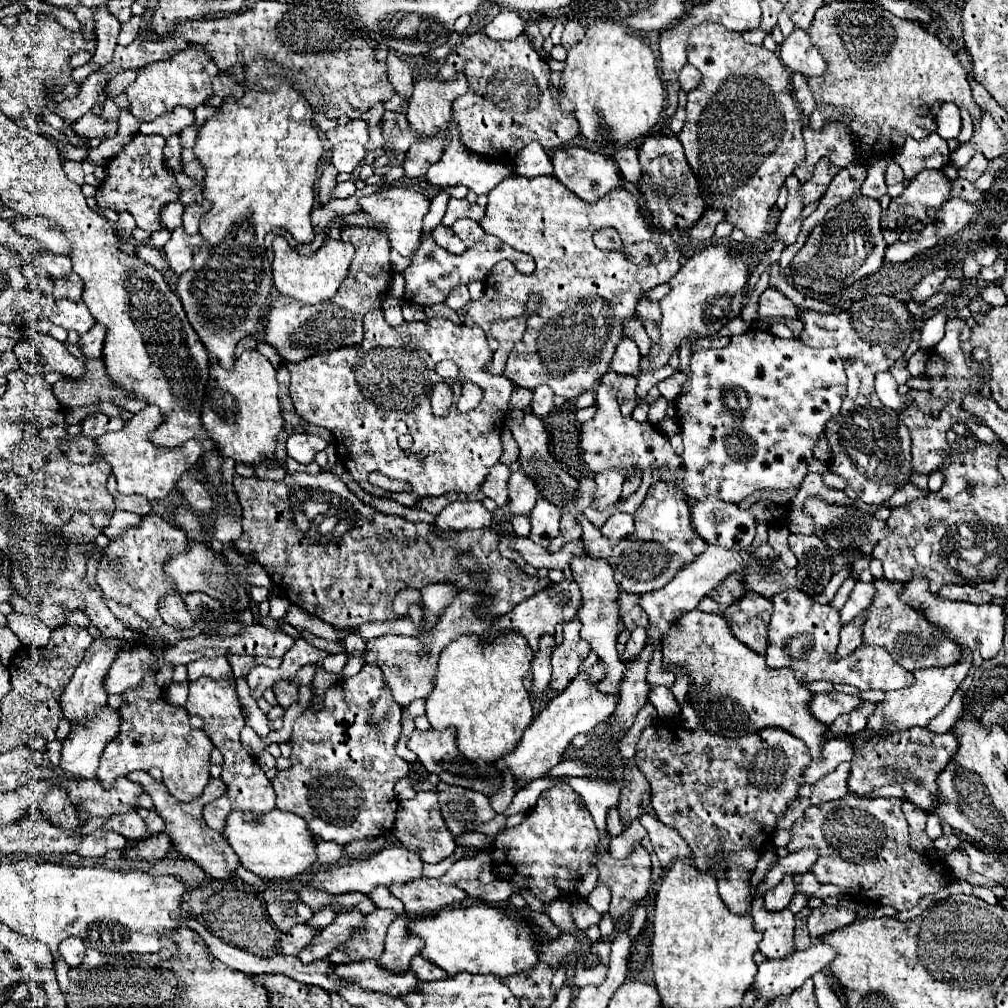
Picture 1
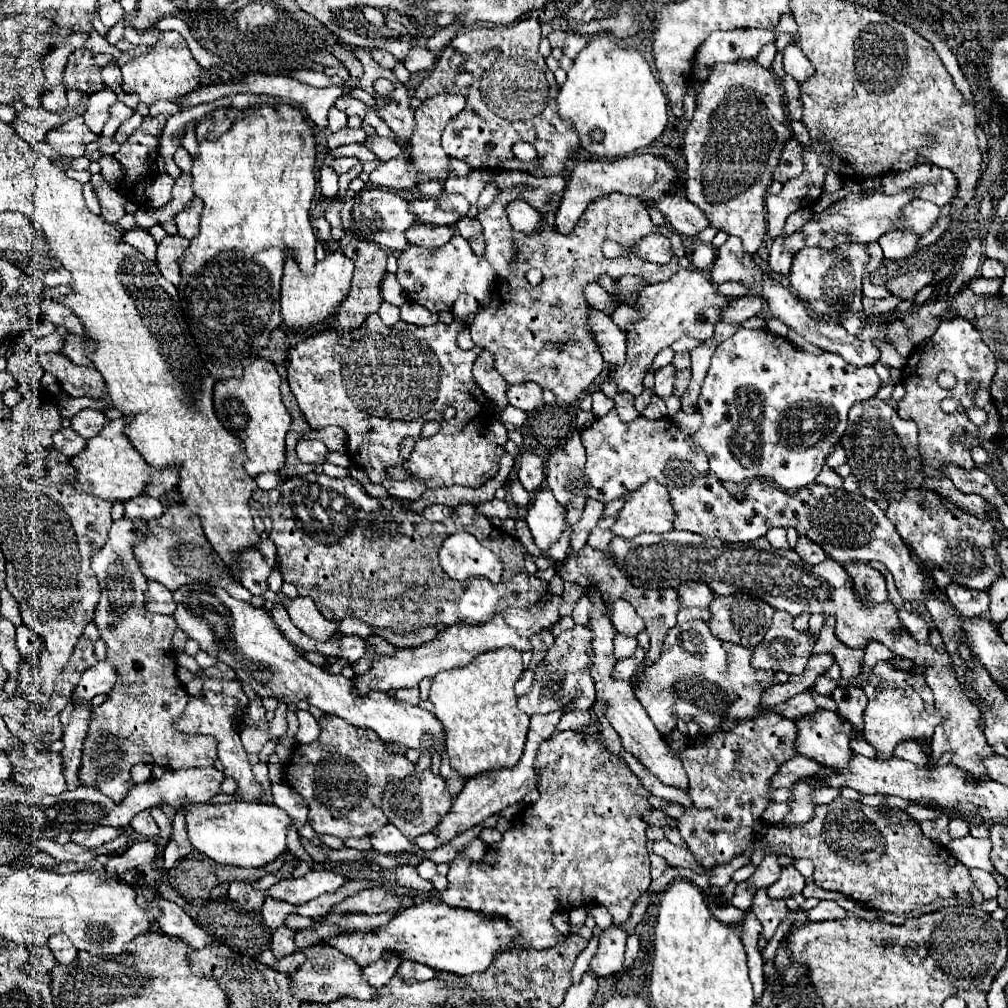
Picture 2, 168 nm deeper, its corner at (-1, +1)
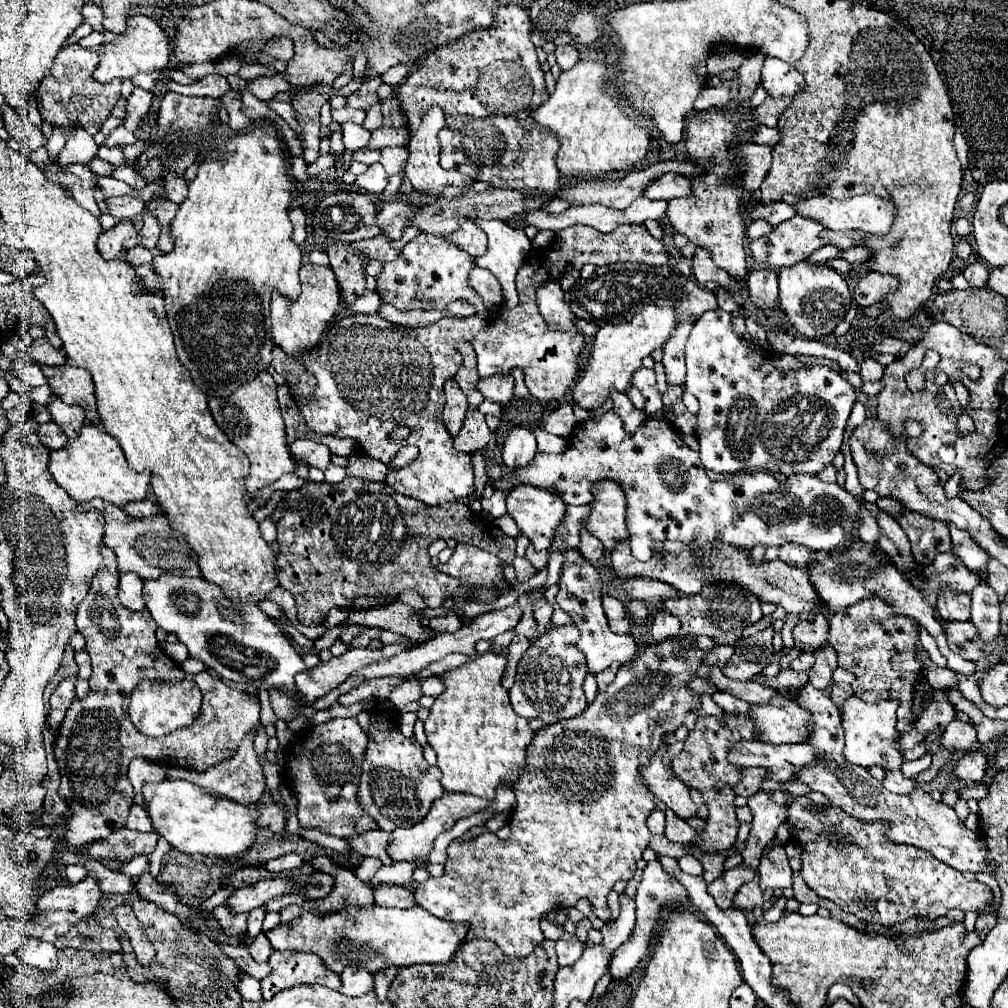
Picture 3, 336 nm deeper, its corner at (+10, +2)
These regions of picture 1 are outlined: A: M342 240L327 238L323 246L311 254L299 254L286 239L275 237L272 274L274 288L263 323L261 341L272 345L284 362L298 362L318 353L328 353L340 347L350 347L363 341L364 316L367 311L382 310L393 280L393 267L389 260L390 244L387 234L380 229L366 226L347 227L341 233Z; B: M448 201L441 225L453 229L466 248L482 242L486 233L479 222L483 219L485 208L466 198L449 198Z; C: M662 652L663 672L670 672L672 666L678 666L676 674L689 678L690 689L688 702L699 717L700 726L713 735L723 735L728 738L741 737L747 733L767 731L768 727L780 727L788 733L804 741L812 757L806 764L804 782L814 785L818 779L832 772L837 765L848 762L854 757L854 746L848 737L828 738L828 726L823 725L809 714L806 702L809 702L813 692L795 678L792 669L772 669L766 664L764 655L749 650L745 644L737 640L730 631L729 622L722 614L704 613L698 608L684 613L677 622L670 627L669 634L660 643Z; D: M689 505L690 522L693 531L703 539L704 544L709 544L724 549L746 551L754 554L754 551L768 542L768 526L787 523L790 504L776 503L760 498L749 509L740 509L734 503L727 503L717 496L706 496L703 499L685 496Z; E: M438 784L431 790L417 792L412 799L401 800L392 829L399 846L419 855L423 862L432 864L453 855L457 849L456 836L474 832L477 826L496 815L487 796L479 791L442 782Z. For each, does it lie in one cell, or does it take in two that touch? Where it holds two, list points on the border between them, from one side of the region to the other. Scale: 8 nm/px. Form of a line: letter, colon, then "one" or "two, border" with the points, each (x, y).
A: two, border (343, 239), (353, 247), (353, 257), (346, 277), (331, 298), (309, 305), (273, 291)
B: two, border (478, 222), (471, 218), (462, 217), (450, 228)
C: two, border (828, 738), (820, 748), (820, 753), (812, 760)
D: two, border (767, 526), (761, 522), (756, 527), (754, 537), (746, 550)
E: two, border (436, 788), (440, 814), (448, 829), (455, 836)

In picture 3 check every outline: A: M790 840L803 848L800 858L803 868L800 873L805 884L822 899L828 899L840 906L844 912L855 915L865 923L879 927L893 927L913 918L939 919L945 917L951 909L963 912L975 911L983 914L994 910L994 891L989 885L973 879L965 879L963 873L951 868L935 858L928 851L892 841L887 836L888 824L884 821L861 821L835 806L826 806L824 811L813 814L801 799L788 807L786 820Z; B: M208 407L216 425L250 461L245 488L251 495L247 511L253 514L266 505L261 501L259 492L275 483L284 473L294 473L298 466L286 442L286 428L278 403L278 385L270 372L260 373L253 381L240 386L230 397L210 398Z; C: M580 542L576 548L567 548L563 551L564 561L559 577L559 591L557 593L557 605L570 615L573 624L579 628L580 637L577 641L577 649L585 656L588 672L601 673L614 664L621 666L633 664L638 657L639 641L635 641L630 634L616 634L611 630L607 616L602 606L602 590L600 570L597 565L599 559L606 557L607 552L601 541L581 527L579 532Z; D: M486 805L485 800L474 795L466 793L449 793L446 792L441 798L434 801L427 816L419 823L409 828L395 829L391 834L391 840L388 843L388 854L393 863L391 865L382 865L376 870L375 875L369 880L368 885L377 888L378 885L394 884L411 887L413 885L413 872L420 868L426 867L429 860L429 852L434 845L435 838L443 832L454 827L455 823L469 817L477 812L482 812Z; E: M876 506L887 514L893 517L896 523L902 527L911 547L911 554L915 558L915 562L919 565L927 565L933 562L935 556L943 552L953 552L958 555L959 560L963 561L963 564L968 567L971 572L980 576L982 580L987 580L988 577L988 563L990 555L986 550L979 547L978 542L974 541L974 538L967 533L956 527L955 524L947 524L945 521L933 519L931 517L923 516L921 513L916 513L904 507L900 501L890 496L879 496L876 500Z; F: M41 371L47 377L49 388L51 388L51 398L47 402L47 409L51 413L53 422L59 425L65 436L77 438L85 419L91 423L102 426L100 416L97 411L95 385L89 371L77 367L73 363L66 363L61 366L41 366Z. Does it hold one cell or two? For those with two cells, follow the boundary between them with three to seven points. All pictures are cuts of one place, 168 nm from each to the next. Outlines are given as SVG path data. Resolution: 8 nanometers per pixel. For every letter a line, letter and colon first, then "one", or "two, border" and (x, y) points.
A: one
B: one
C: two, border (576, 547), (586, 560), (596, 565)
D: two, border (393, 863), (400, 861), (415, 864), (426, 863)
E: two, border (948, 524), (950, 538), (952, 551)
F: two, border (52, 394), (58, 396), (67, 404), (80, 406), (85, 411), (86, 418)

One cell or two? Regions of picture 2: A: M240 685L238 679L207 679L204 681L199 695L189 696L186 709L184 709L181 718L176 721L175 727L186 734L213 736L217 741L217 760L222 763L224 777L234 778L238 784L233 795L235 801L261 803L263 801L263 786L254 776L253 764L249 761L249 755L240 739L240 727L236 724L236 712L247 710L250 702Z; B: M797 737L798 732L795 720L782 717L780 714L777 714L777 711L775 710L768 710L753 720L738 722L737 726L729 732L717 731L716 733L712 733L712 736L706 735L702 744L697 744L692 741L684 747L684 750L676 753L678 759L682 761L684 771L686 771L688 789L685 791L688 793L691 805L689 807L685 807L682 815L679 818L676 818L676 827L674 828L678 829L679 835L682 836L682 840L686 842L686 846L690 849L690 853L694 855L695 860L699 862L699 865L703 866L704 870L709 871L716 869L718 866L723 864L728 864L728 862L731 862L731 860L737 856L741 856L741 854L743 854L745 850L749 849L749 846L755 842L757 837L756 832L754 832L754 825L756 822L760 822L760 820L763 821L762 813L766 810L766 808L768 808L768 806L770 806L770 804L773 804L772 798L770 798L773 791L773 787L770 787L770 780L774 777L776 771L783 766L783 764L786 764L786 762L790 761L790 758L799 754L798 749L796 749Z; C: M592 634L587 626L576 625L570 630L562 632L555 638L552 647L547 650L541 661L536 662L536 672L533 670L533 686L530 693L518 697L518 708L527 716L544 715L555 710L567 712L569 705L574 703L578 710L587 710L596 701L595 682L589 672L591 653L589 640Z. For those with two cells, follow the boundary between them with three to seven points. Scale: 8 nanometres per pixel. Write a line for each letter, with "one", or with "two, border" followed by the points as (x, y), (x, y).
A: one
B: one
C: one

